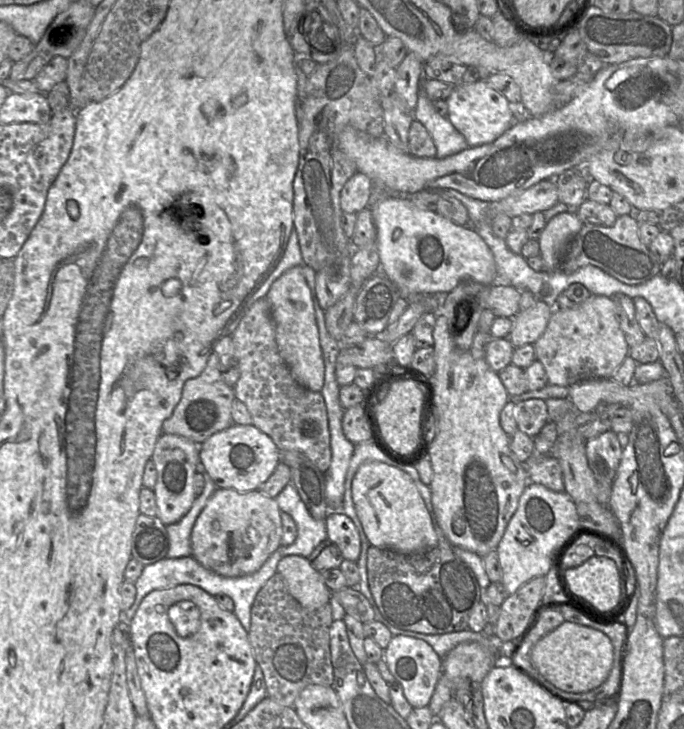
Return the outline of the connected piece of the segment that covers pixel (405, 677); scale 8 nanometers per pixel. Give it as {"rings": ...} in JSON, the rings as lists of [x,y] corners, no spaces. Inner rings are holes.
{"rings":[[[395,635],[383,651],[390,673],[401,684],[403,693],[413,708],[429,705],[436,684],[442,674],[442,658],[424,640],[404,635]]]}

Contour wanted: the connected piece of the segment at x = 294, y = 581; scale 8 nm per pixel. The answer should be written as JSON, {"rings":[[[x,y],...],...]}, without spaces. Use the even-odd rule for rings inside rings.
{"rings":[[[300,555],[282,556],[277,573],[286,582],[289,593],[306,609],[318,609],[330,601],[332,591],[311,561]]]}

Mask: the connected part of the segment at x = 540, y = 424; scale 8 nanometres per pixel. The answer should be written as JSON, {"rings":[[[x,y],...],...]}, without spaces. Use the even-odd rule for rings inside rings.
{"rings":[[[529,399],[515,403],[513,416],[518,430],[534,438],[549,421],[545,400]]]}

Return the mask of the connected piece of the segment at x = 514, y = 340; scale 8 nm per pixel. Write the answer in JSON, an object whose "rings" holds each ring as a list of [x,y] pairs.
{"rings":[[[537,301],[532,307],[519,311],[513,318],[513,328],[508,339],[515,348],[534,344],[544,333],[554,308]]]}

